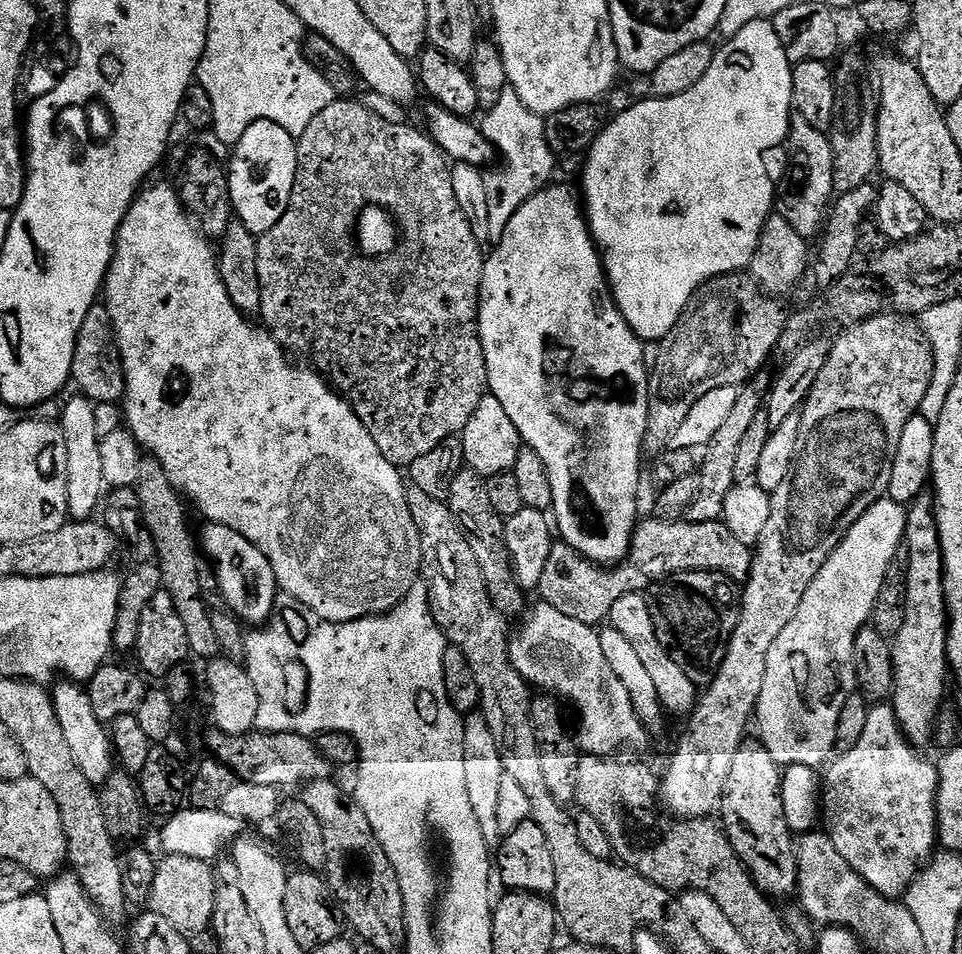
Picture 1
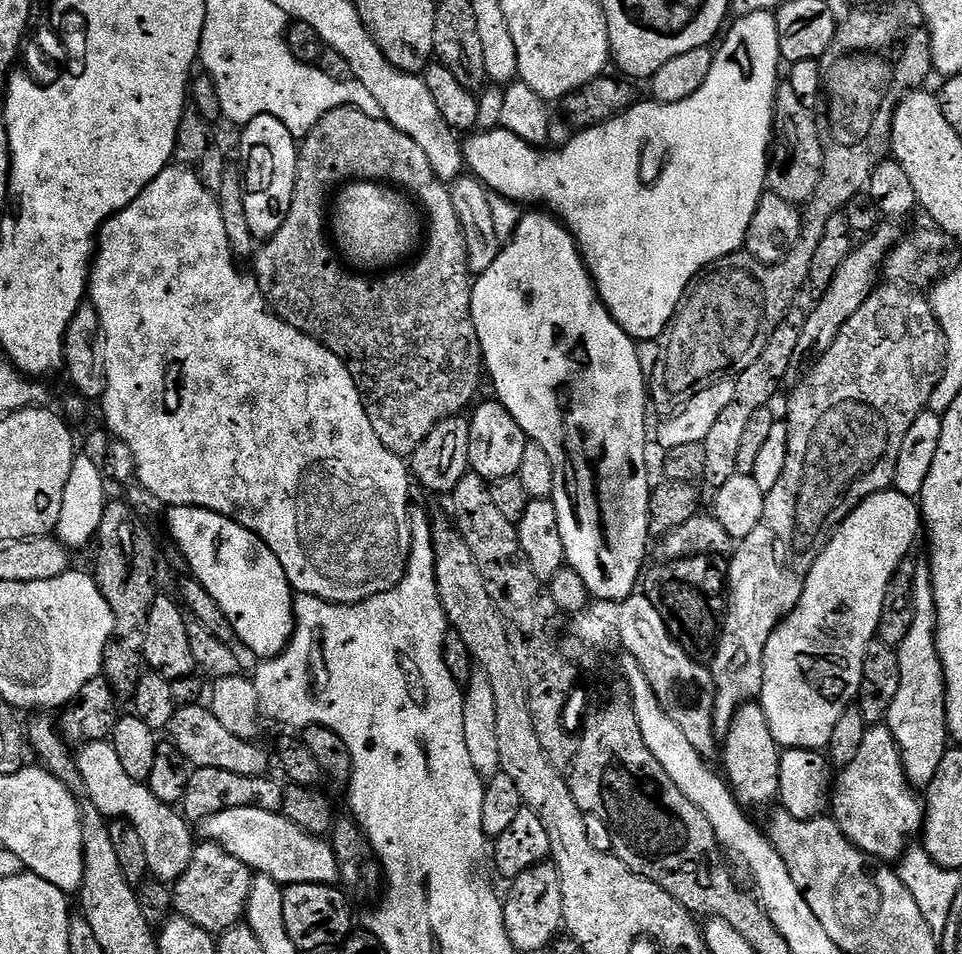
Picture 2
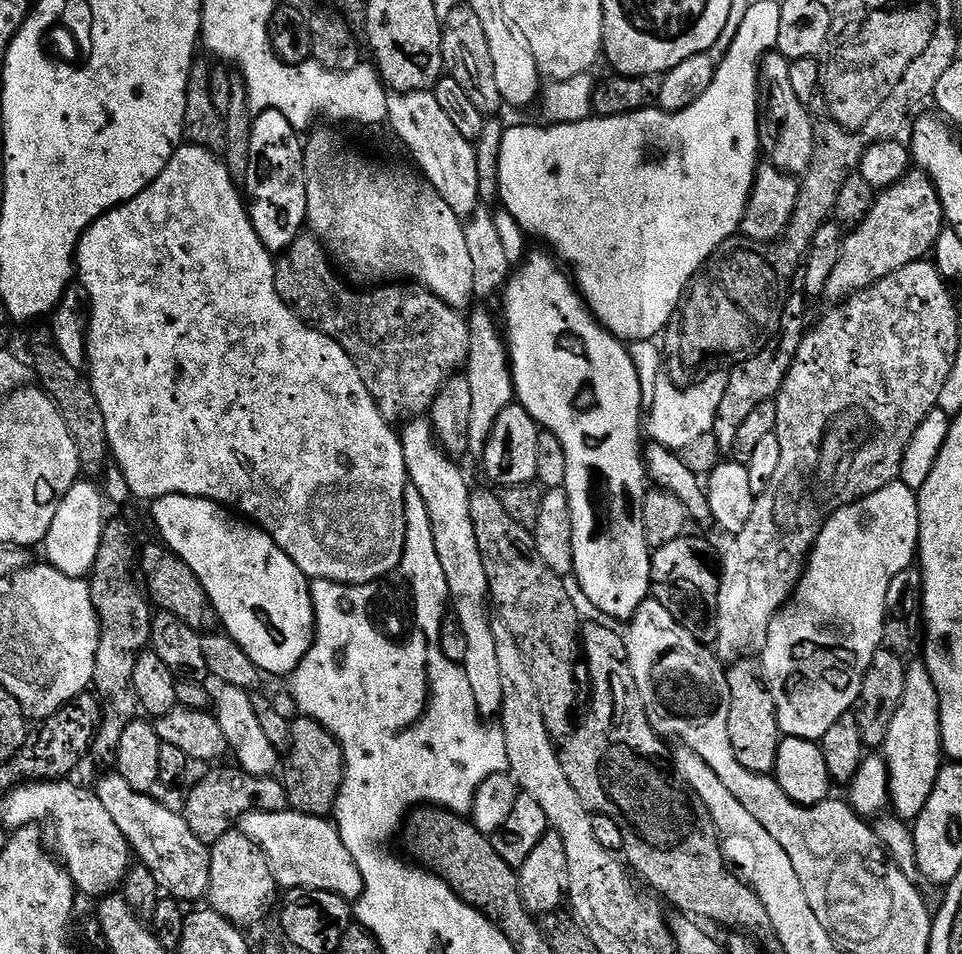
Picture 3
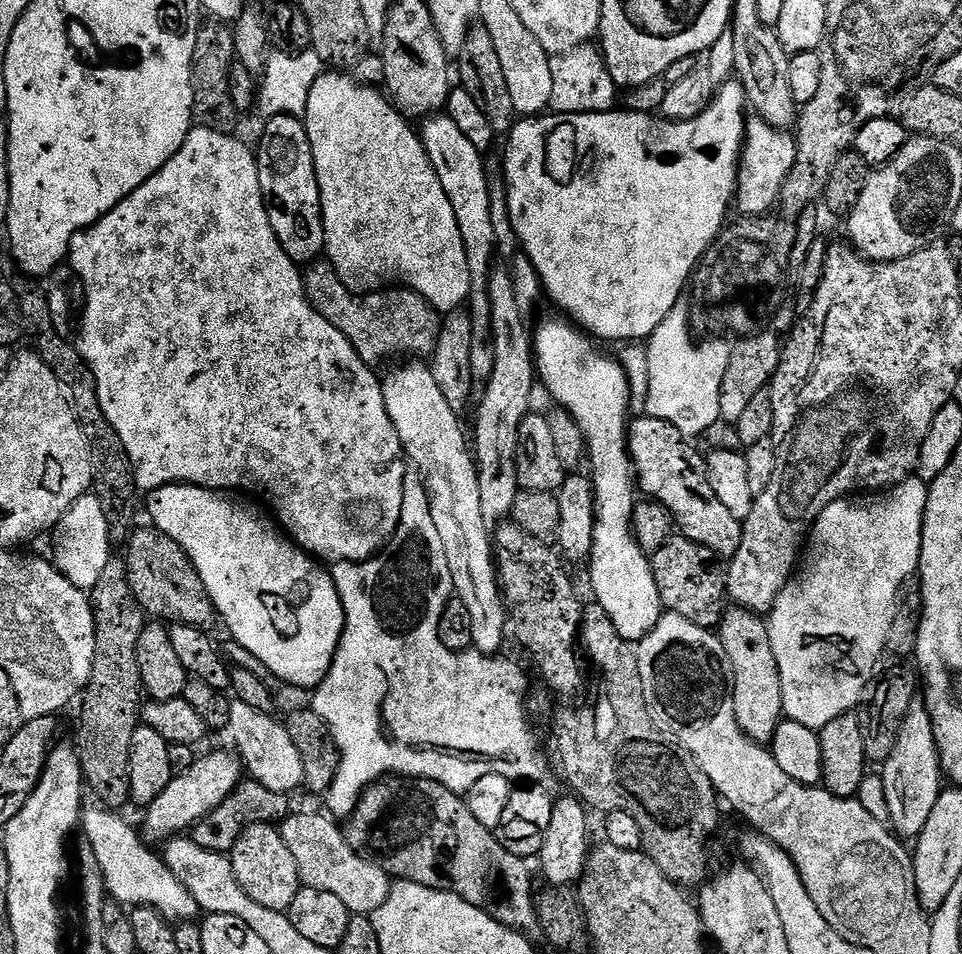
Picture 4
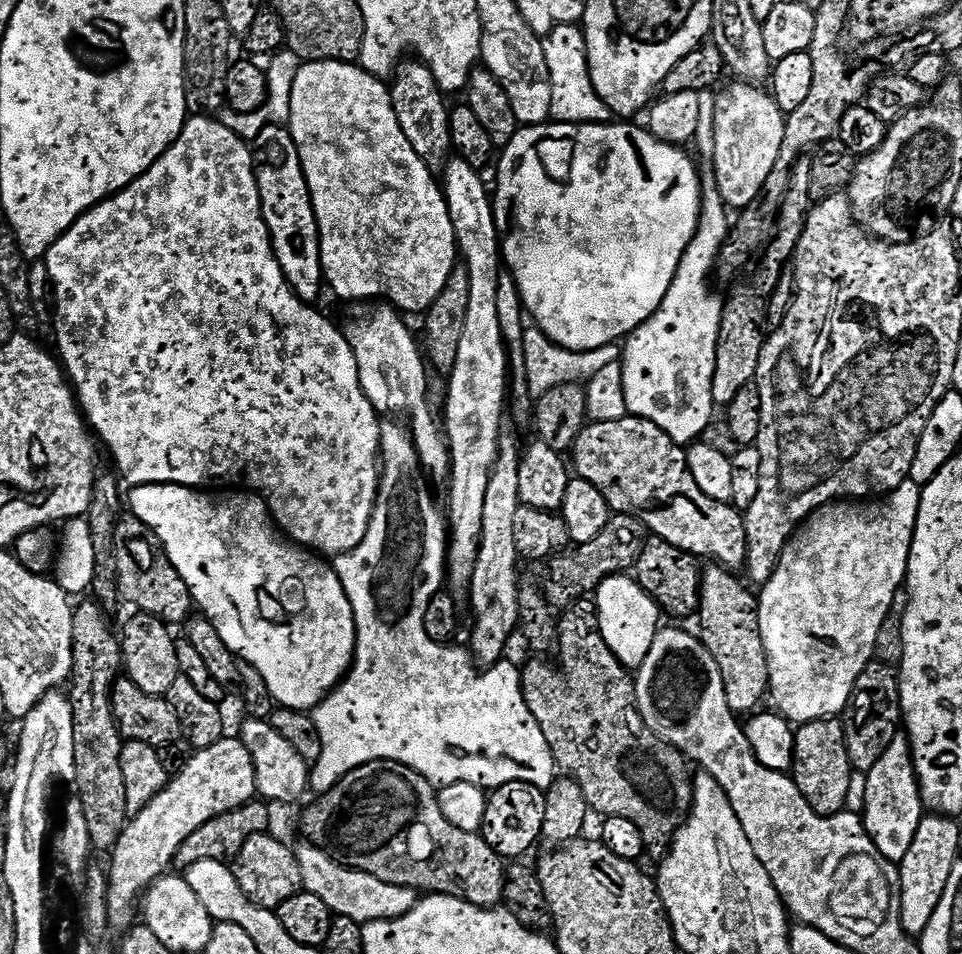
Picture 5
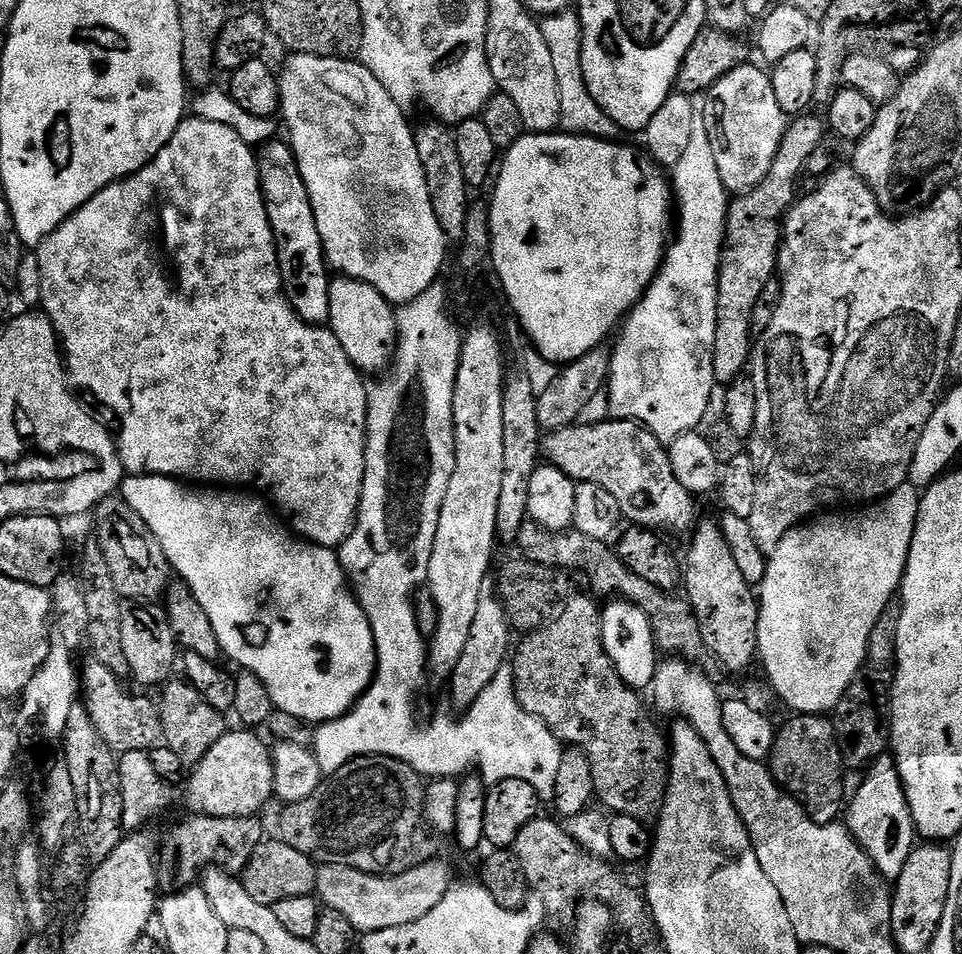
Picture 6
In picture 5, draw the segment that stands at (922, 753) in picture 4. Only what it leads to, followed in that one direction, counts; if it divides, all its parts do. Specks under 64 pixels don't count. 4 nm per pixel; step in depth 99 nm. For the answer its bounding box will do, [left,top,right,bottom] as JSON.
[862,754,926,862]

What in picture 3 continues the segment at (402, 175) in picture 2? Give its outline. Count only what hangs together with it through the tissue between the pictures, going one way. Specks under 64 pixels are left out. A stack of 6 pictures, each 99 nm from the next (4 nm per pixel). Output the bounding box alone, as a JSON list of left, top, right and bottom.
[276,234,470,422]

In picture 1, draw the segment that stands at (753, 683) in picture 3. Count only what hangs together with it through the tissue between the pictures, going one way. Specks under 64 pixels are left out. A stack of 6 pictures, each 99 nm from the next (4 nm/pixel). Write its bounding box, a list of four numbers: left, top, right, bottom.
[718,738,799,898]

